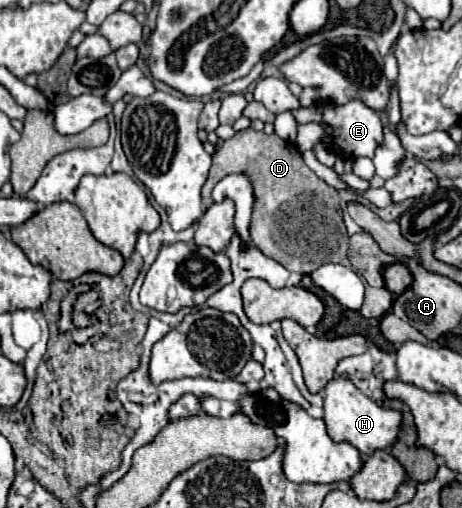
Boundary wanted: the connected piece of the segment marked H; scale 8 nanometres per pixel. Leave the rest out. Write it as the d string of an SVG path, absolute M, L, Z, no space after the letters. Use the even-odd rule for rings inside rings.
M332 378L324 388L324 422L334 442L348 442L356 446L364 456L370 456L376 450L388 450L394 446L400 434L402 414L378 406L374 400L364 396L350 380Z

